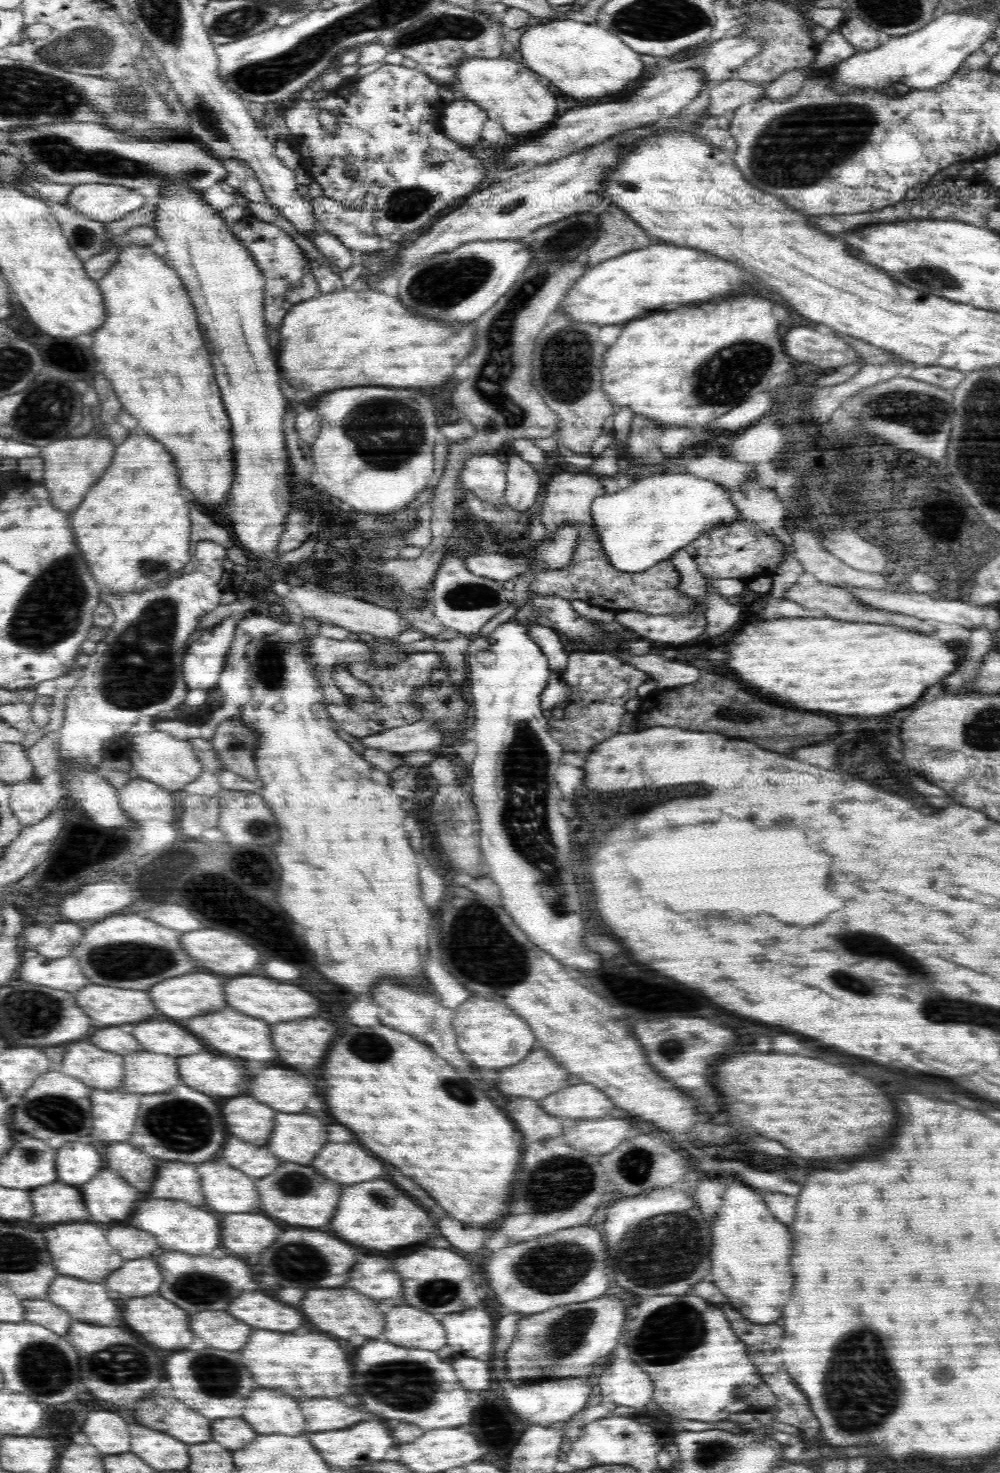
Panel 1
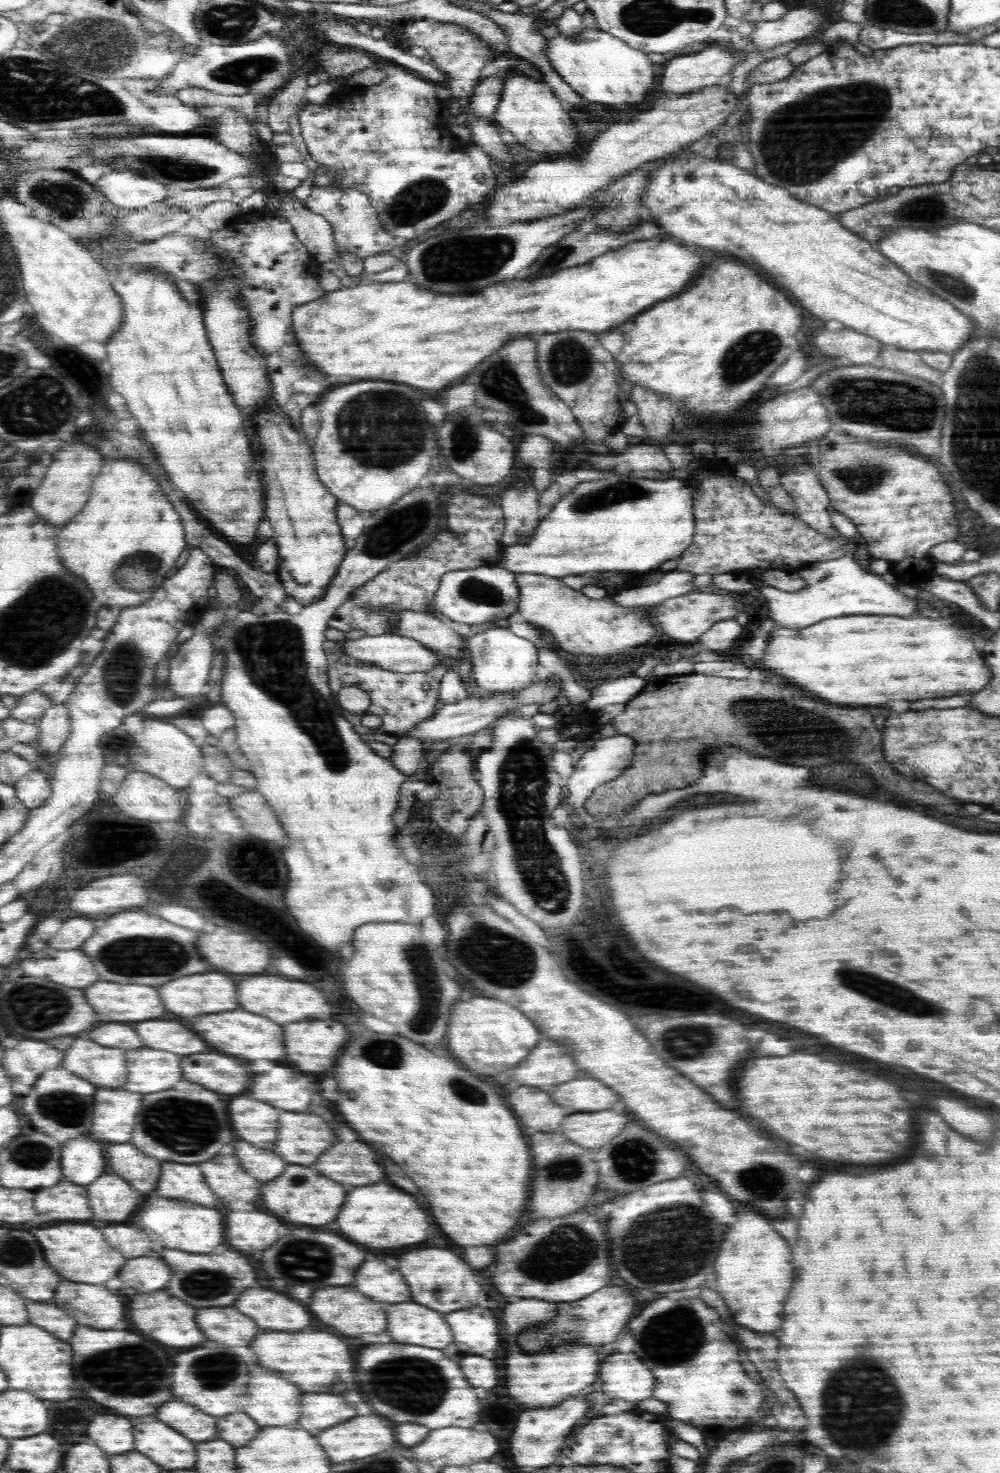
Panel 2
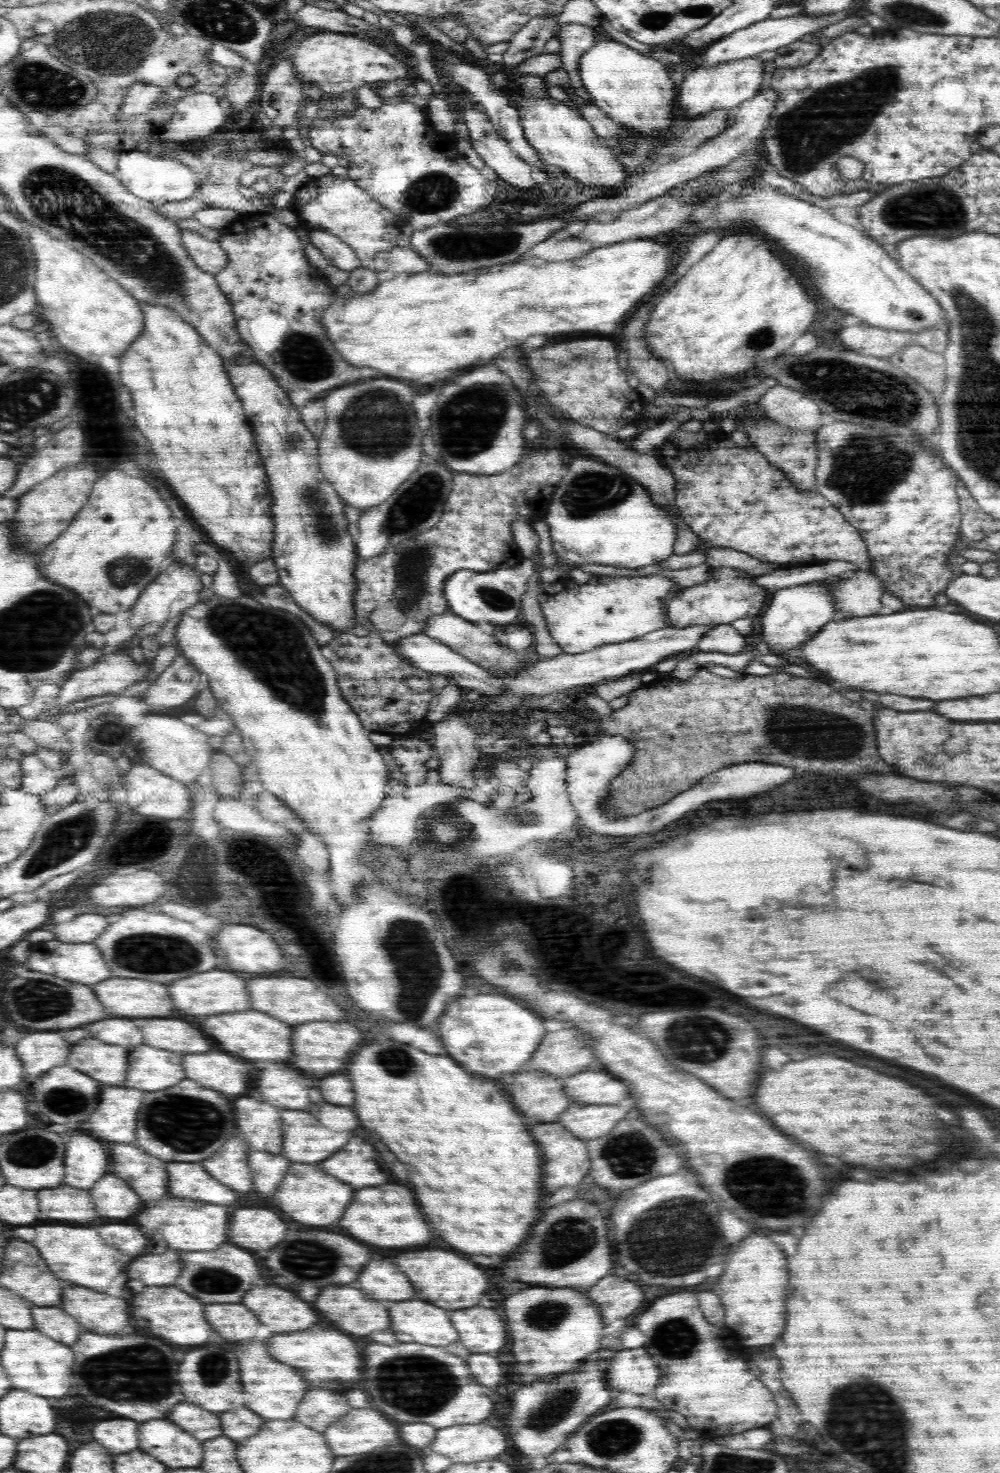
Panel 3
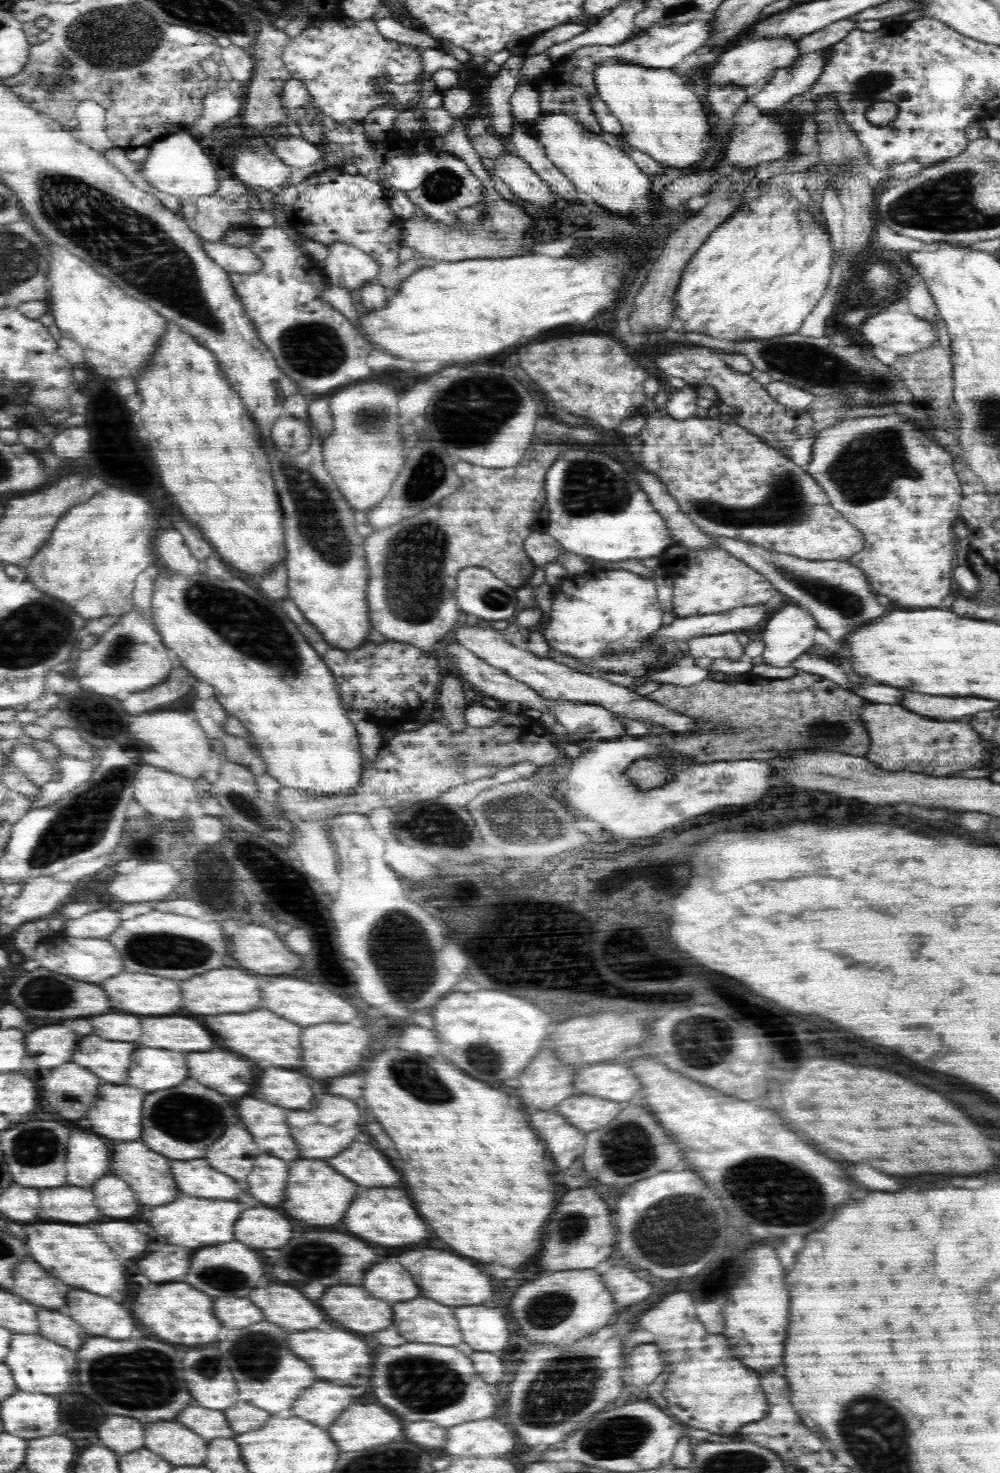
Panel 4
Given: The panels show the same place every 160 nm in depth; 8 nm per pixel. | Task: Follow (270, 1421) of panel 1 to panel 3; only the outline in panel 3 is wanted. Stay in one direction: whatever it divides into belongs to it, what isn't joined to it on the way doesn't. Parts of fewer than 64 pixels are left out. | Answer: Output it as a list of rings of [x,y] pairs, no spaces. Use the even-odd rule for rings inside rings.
[[[244,1342],[236,1350],[240,1360],[240,1382],[246,1394],[246,1407],[266,1421],[294,1418],[298,1405],[311,1389],[311,1384],[303,1379],[302,1374],[298,1374],[299,1370],[296,1370],[296,1367],[276,1362],[268,1356],[268,1352],[270,1350],[266,1350],[264,1342],[256,1342],[250,1346]]]

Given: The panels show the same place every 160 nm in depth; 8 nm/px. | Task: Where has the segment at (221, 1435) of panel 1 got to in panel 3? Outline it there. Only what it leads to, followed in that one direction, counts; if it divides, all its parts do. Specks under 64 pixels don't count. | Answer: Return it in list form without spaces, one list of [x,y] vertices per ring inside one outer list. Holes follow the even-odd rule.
[[[246,1406],[236,1408],[236,1412],[228,1412],[228,1414],[220,1414],[220,1422],[224,1426],[224,1436],[232,1438],[232,1440],[244,1440],[252,1434],[256,1434],[260,1430],[260,1426],[264,1424],[264,1418]]]

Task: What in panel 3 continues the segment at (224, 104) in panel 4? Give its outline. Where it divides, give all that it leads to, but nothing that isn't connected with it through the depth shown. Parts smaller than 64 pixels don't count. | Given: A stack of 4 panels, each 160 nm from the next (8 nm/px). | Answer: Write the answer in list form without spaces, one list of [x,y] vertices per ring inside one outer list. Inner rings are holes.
[[[198,93],[178,99],[173,109],[174,114],[162,126],[158,138],[161,142],[204,138],[230,120],[230,114],[226,118],[215,94]]]

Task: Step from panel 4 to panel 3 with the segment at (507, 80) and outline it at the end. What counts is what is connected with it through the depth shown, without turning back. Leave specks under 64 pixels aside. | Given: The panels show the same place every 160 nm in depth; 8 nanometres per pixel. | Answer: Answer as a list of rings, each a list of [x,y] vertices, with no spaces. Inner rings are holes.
[[[540,16],[531,18],[518,33],[509,40],[507,51],[503,53],[503,68],[516,68],[529,58],[544,52],[550,38],[559,34],[560,23],[555,17]]]

